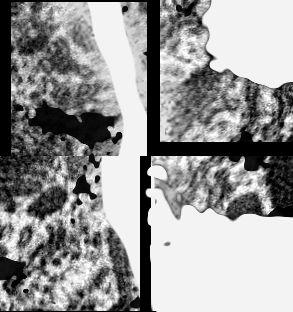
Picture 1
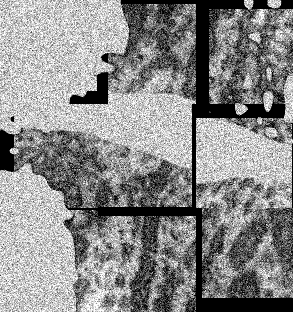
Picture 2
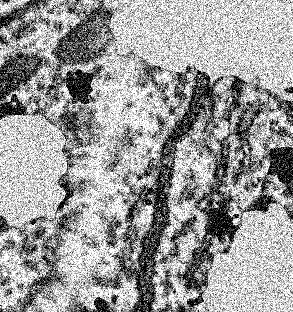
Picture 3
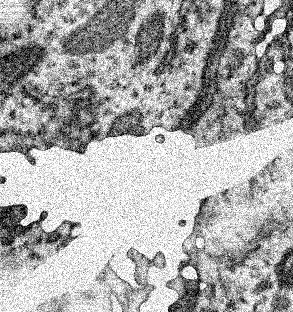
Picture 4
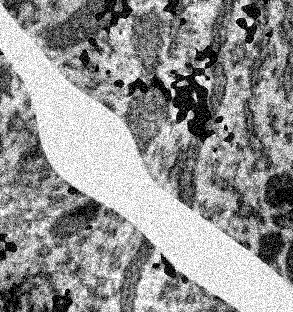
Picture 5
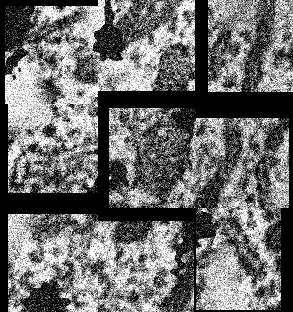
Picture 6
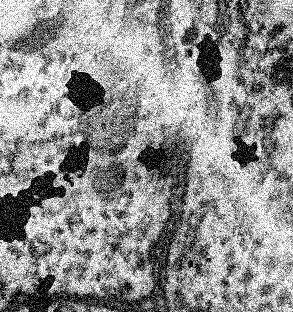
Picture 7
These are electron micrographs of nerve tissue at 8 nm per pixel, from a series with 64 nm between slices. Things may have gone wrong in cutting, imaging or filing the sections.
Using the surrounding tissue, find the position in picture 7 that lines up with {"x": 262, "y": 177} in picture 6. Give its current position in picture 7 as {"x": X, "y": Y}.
{"x": 206, "y": 91}

